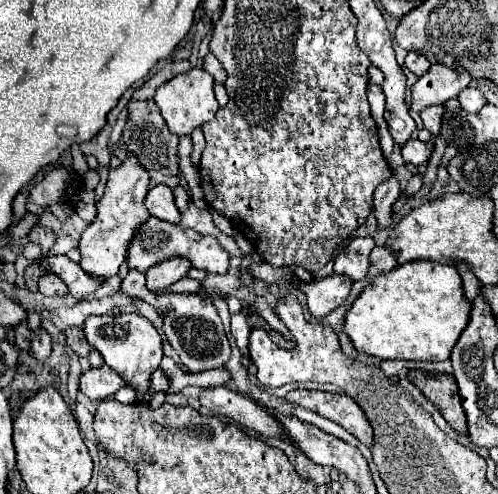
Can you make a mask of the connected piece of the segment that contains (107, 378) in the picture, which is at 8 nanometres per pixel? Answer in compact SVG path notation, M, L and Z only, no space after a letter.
M106 364L100 368L92 368L80 376L80 390L92 400L114 396L120 388L130 388L130 384Z

